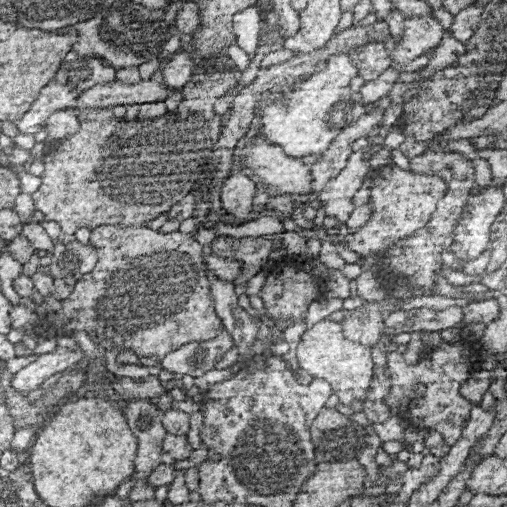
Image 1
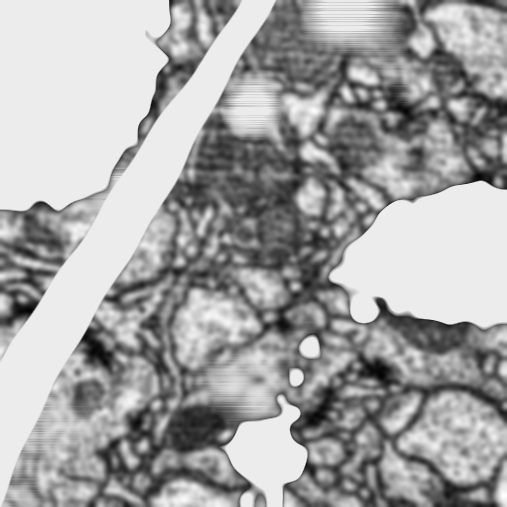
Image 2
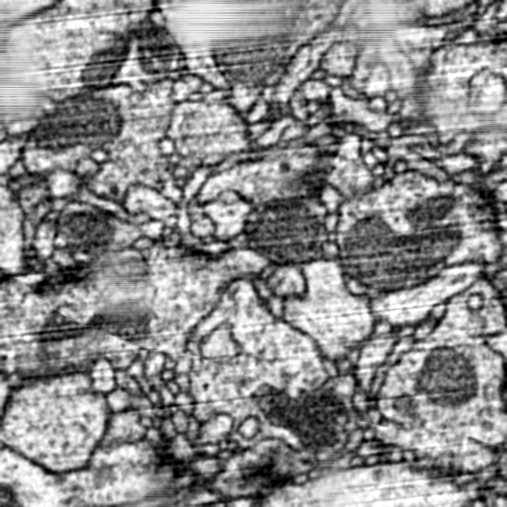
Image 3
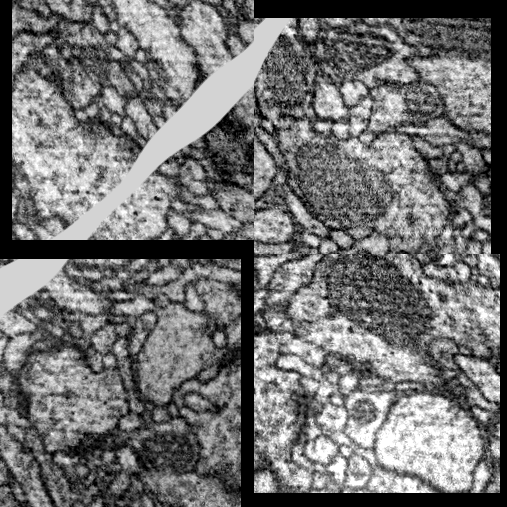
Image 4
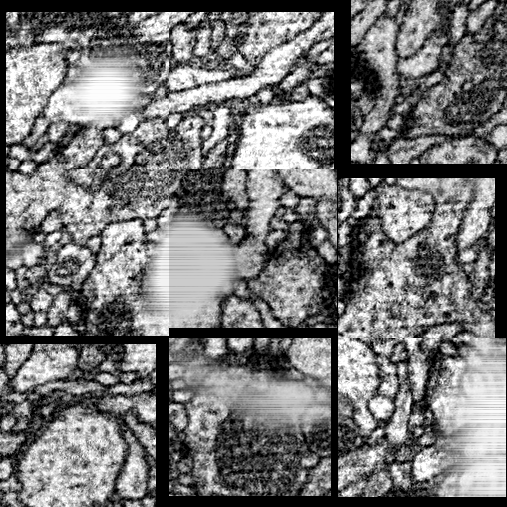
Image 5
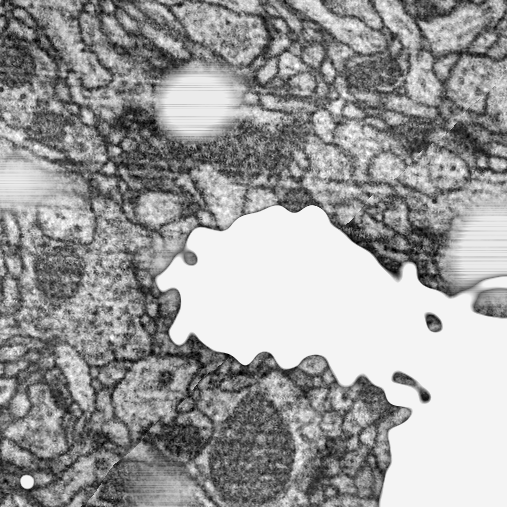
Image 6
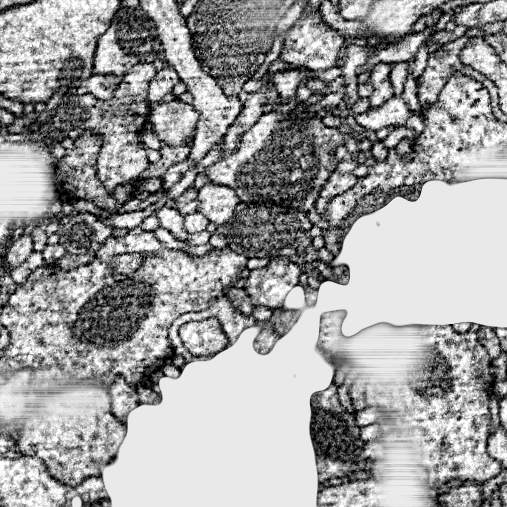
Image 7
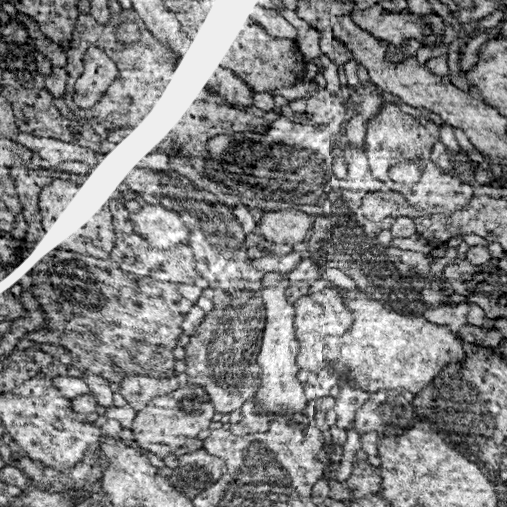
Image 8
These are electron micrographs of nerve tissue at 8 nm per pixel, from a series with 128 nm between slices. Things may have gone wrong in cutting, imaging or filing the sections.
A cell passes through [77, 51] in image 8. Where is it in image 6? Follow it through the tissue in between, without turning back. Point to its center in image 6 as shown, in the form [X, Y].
[145, 82]

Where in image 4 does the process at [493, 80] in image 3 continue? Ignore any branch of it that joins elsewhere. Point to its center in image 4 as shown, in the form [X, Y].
[97, 184]

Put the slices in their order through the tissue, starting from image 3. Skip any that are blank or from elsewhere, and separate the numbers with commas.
3, 7, 2, 4, 1, 5, 6, 8

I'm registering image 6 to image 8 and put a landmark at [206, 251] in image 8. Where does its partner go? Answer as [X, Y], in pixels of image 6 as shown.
[175, 228]

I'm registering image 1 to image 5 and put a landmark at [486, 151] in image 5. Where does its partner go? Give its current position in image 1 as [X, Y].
[473, 156]

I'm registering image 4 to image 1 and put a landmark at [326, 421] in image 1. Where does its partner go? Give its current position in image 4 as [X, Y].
[178, 436]

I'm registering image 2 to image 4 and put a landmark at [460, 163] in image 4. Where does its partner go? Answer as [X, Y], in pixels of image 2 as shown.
[495, 137]

